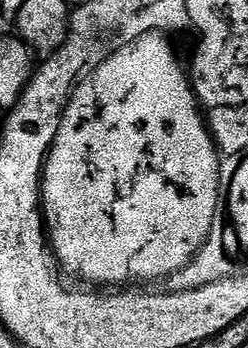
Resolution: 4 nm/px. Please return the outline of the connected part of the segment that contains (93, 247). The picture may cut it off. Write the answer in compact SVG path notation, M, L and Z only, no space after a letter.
M146 37L146 41L138 41L138 45L125 49L124 52L118 53L118 57L114 57L114 61L102 65L98 73L89 73L75 84L66 103L66 110L62 112L62 122L58 124L54 145L46 154L40 190L44 198L44 217L48 222L48 229L53 231L58 251L70 269L85 273L86 277L95 280L115 281L128 275L154 277L183 264L198 246L198 241L205 235L214 212L219 173L213 139L208 131L204 131L204 119L200 119L199 113L195 112L195 100L191 88L187 88L182 79L178 65L174 65L174 57L170 57L170 49L166 49L166 41L158 41L158 37Z

